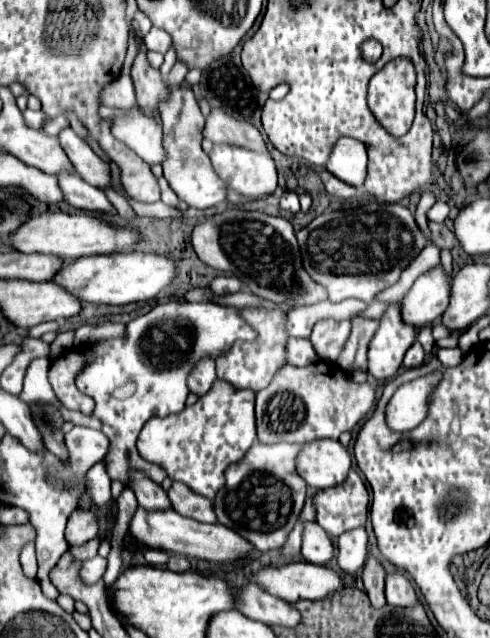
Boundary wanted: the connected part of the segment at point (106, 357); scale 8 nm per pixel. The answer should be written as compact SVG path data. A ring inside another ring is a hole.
M170 300L128 322L128 334L124 340L112 338L98 342L98 346L94 348L96 360L88 364L76 378L78 388L88 388L88 396L96 400L96 410L92 416L70 412L62 408L58 400L54 400L46 376L48 358L36 358L28 364L20 400L24 400L26 404L56 404L56 408L60 408L60 416L64 416L64 422L104 432L110 440L110 450L104 456L110 480L120 480L124 486L128 486L128 472L132 472L132 468L140 468L144 474L148 474L150 480L162 484L162 480L166 478L164 468L146 462L136 450L136 438L142 426L152 416L170 416L184 410L184 402L190 392L186 378L200 358L218 358L236 340L254 338L256 332L240 318L236 308L218 306L212 302Z

